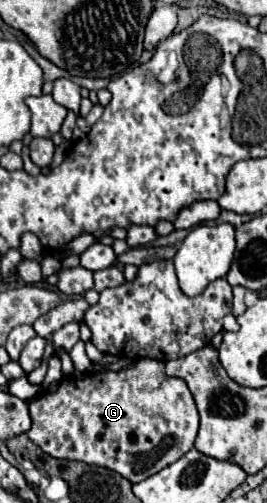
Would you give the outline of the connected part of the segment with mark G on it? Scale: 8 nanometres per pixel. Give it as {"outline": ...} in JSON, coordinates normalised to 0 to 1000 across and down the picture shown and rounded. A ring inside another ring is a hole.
{"outline":[[[513,714],[491,730],[446,738],[378,738],[318,750],[236,753],[206,777],[161,781],[109,801],[109,821],[124,845],[101,865],[176,905],[401,928],[491,960],[521,960],[678,913],[723,889],[745,845],[745,821],[693,757],[670,750],[625,750],[618,726],[573,714]]]}

